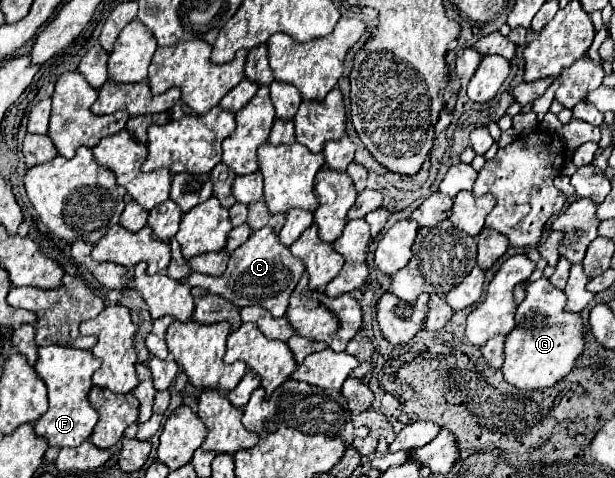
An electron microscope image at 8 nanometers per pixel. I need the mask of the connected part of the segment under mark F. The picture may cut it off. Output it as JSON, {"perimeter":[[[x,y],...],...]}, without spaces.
{"perimeter":[[[48,345],[38,347],[38,359],[34,365],[36,375],[46,383],[48,387],[48,411],[34,423],[36,435],[44,437],[48,445],[54,447],[78,447],[84,443],[96,421],[98,413],[90,407],[86,395],[92,387],[92,373],[102,365],[100,359],[96,359],[90,351],[74,349],[74,347],[62,347],[62,345]]]}

